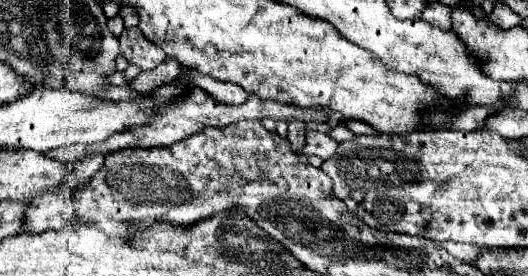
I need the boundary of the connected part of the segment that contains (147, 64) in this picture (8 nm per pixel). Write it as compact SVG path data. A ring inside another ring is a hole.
M124 28L120 36L120 50L122 56L130 64L136 64L140 70L152 70L166 60L164 50L148 42L148 38L140 32L140 28Z

